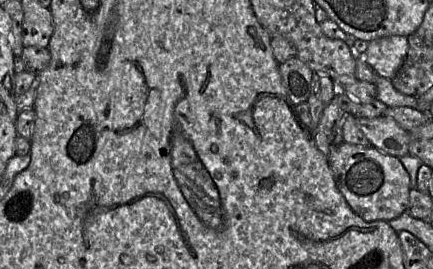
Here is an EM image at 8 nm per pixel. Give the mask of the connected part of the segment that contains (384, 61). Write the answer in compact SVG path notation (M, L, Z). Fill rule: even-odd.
M406 36L382 37L369 42L363 59L380 77L391 80L404 62L408 47Z

